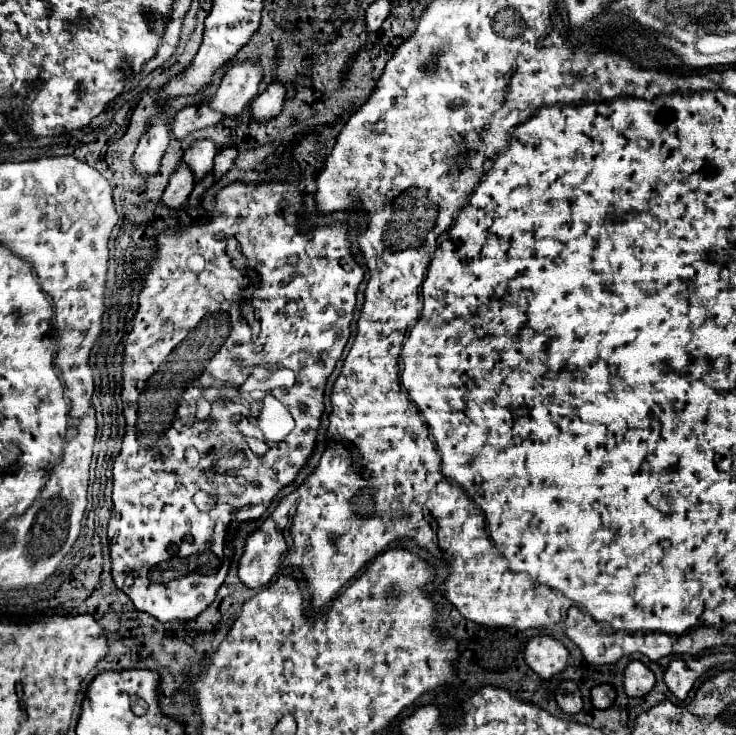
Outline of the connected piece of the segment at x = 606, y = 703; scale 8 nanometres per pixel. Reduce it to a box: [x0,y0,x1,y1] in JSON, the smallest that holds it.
[592,684,616,710]

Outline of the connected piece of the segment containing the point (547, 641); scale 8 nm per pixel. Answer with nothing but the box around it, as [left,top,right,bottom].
[524,636,568,680]

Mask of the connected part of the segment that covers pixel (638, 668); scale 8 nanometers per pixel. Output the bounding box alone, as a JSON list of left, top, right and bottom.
[624,660,654,698]

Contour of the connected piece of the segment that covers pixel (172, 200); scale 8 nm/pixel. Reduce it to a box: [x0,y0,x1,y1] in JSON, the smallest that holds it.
[162,162,194,210]

